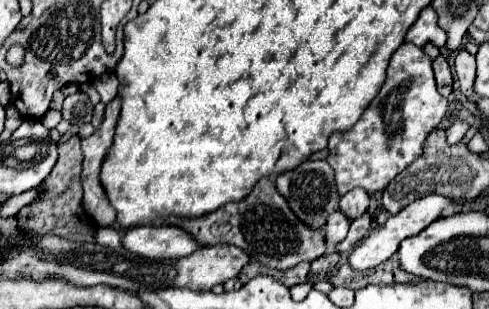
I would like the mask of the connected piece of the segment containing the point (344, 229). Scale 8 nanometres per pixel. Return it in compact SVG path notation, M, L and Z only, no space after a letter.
M340 210L334 212L332 216L328 216L328 224L324 226L326 242L328 244L342 242L346 238L346 234L348 234L348 228L350 228L350 220Z

